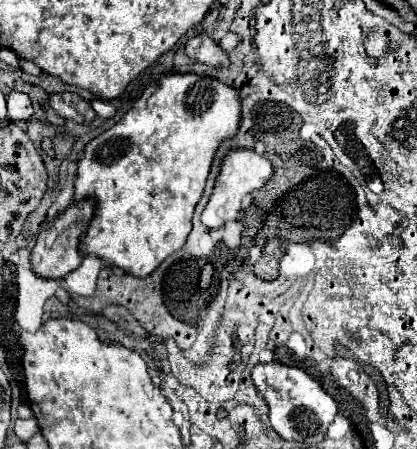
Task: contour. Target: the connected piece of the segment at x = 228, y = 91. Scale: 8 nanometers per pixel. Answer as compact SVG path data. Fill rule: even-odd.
M170 73L156 85L148 85L134 107L114 127L86 145L84 157L78 161L76 199L96 197L98 201L80 251L84 255L92 253L106 265L120 267L130 275L148 277L168 255L182 249L192 231L194 207L204 193L214 153L224 139L232 139L238 133L240 113L238 91L212 77Z

